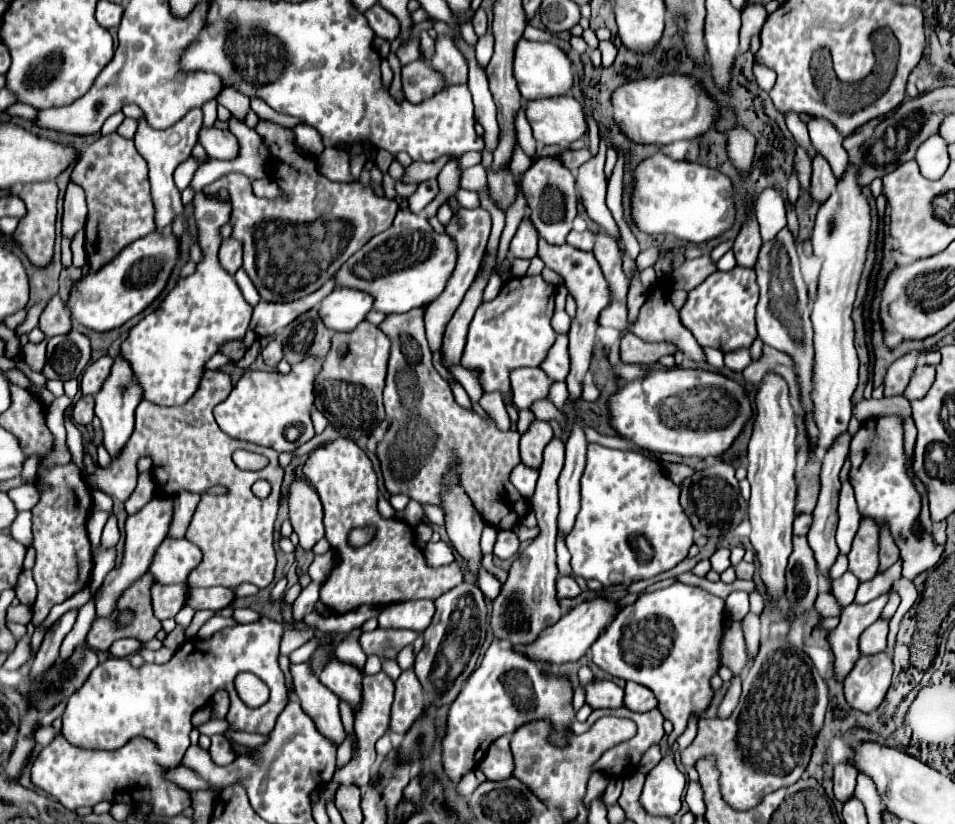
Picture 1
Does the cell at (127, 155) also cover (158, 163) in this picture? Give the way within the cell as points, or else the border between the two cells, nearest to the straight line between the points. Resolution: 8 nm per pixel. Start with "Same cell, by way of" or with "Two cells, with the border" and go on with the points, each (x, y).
Two cells, with the border (134, 140), (137, 151), (148, 165), (151, 195), (153, 196), (156, 209), (156, 230)

